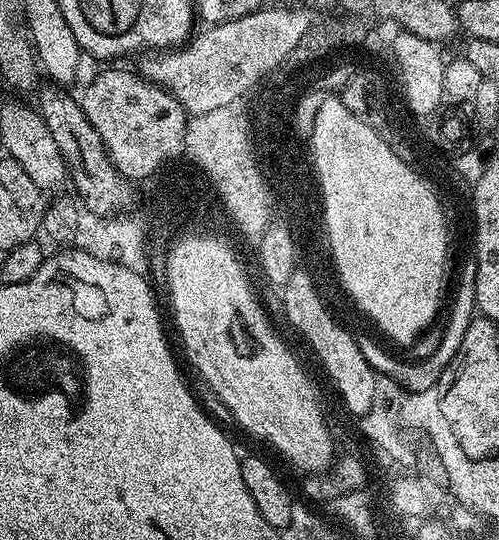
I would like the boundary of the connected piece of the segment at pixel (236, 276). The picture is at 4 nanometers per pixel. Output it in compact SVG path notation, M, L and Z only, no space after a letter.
M184 239L183 241L175 240L173 242L174 246L170 249L170 254L166 257L166 285L168 288L170 288L170 305L172 308L174 308L174 325L176 328L178 328L178 333L180 336L182 336L182 345L184 348L186 348L186 357L188 360L191 361L192 364L194 364L194 369L196 372L199 373L200 376L203 377L204 380L206 380L206 385L208 388L211 389L212 392L215 393L216 396L219 397L220 400L222 400L222 405L224 408L227 409L228 412L231 413L232 416L235 417L236 420L239 421L240 424L243 425L244 428L247 429L248 432L251 433L254 437L259 437L262 441L267 441L268 444L271 445L272 448L275 449L276 452L279 453L282 457L287 457L288 460L291 461L292 464L295 465L298 469L303 469L304 473L306 475L322 475L327 472L335 464L336 460L336 452L334 453L334 437L332 434L330 434L330 429L328 426L326 426L326 417L324 414L322 414L322 405L320 402L318 402L318 397L316 394L314 394L314 385L312 382L309 381L308 378L306 378L306 373L304 370L302 370L302 365L300 362L297 361L296 358L294 358L294 353L292 350L289 349L288 346L285 345L284 342L282 342L282 337L280 334L277 333L276 330L274 330L274 325L272 322L269 321L267 310L264 309L262 311L259 311L259 309L254 306L254 297L251 295L248 290L246 290L246 283L247 281L244 280L244 273L240 271L240 262L236 263L234 262L231 257L230 253L226 253L222 249L222 245L218 245L215 243L213 239Z

